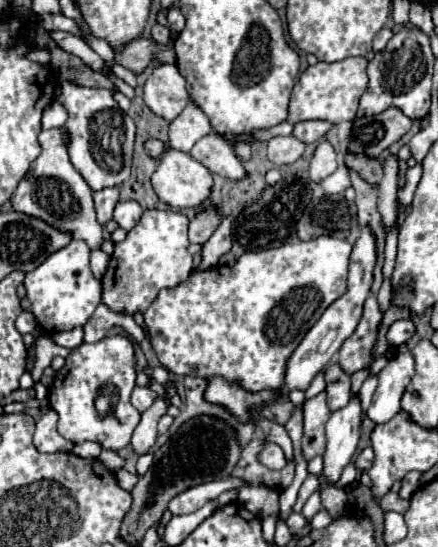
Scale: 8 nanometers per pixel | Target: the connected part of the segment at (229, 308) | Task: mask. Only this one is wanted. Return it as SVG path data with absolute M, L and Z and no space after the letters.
M319 236L315 240L307 240L307 242L295 242L295 244L283 244L279 248L271 248L271 250L261 250L261 252L249 252L243 254L233 266L217 266L211 270L195 270L189 274L189 278L181 284L177 284L175 288L165 288L159 292L159 296L153 300L153 304L145 310L145 326L149 330L149 340L151 346L159 358L159 362L173 374L177 376L199 376L199 378L211 378L215 376L223 376L227 380L235 380L241 382L247 390L257 392L261 388L279 388L281 386L281 378L285 376L285 358L289 358L289 354L299 346L299 338L303 338L309 328L317 322L317 316L321 318L321 314L325 312L325 308L329 308L339 296L345 294L347 290L347 268L349 268L349 256L351 256L353 244L349 244L347 240L337 240L331 236Z

